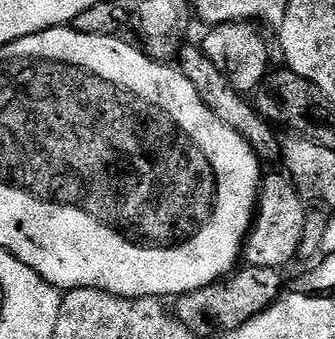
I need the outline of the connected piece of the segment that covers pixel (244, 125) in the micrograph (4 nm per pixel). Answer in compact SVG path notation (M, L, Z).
M182 46L179 52L179 60L181 59L179 70L182 75L188 77L191 85L195 85L202 102L209 108L209 114L222 128L227 127L225 129L230 132L238 131L240 135L245 136L262 160L268 161L273 158L276 160L281 154L281 143L273 136L274 128L266 123L246 100L245 103L241 100L244 98L230 86L227 77L219 73L219 69L215 69L215 65L211 65L211 61L203 54L200 46L189 46Z

